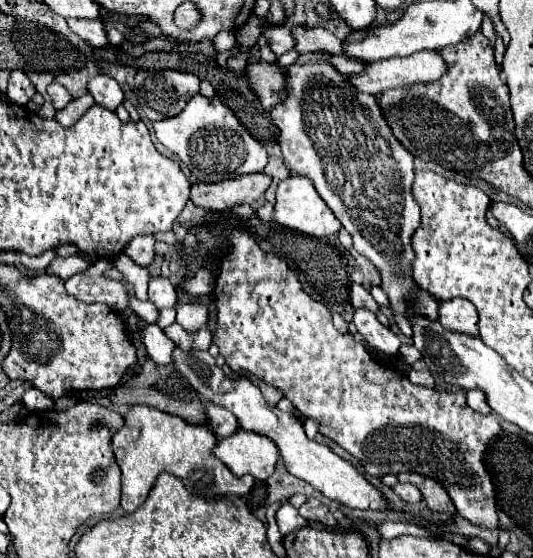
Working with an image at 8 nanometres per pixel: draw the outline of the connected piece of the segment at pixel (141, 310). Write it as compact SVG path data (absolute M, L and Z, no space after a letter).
M130 296L129 307L136 315L146 319L148 323L156 323L158 321L158 309L152 303L148 303L148 301L138 301L136 297Z

